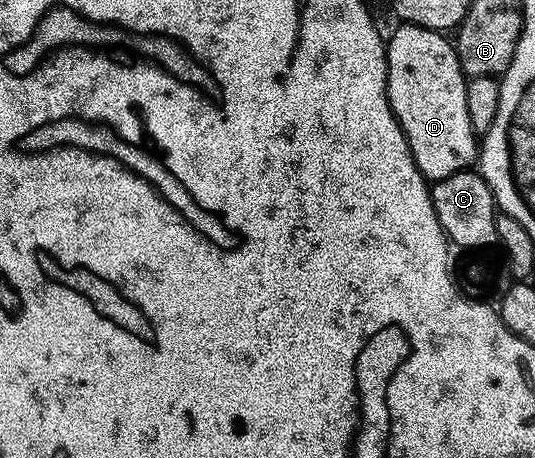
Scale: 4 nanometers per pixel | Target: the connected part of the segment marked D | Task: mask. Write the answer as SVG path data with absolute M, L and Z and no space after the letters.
M418 24L396 25L393 33L388 33L385 49L385 65L389 68L385 89L389 95L389 105L393 116L399 122L409 143L415 166L425 176L426 181L436 182L456 172L466 171L469 164L478 159L479 140L471 126L467 114L467 94L465 93L466 75L461 71L457 50L452 39L435 28L424 28Z

